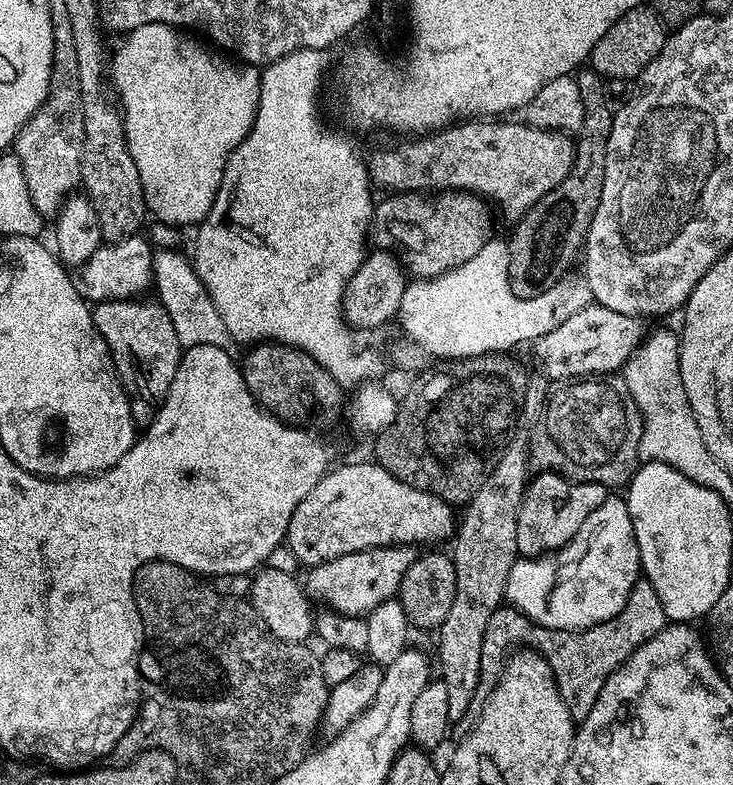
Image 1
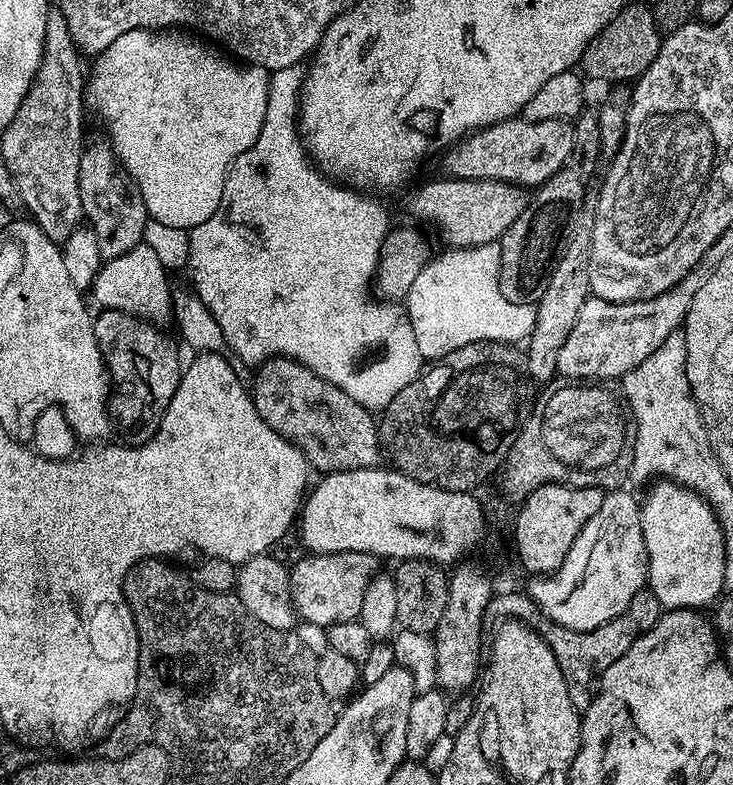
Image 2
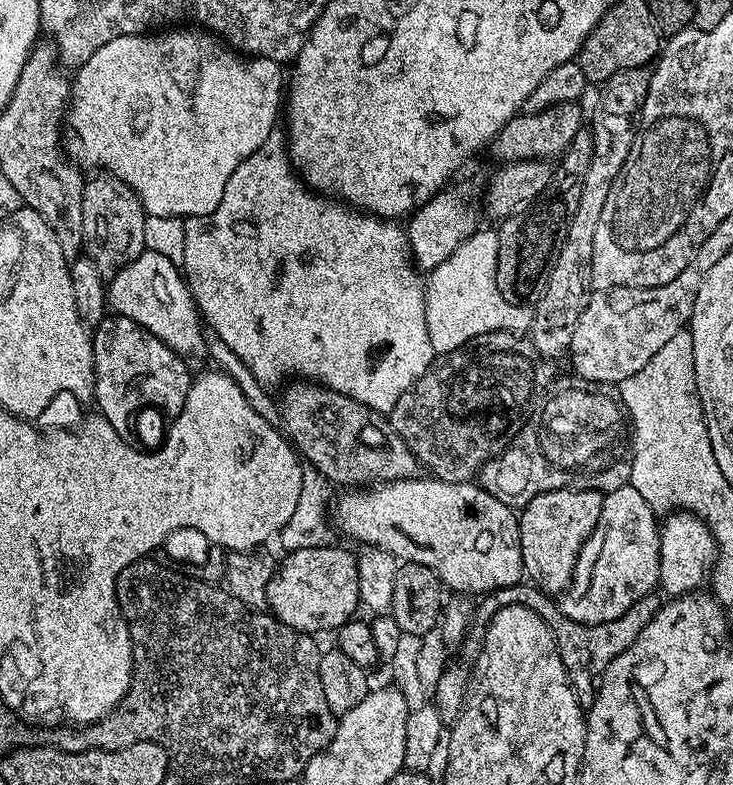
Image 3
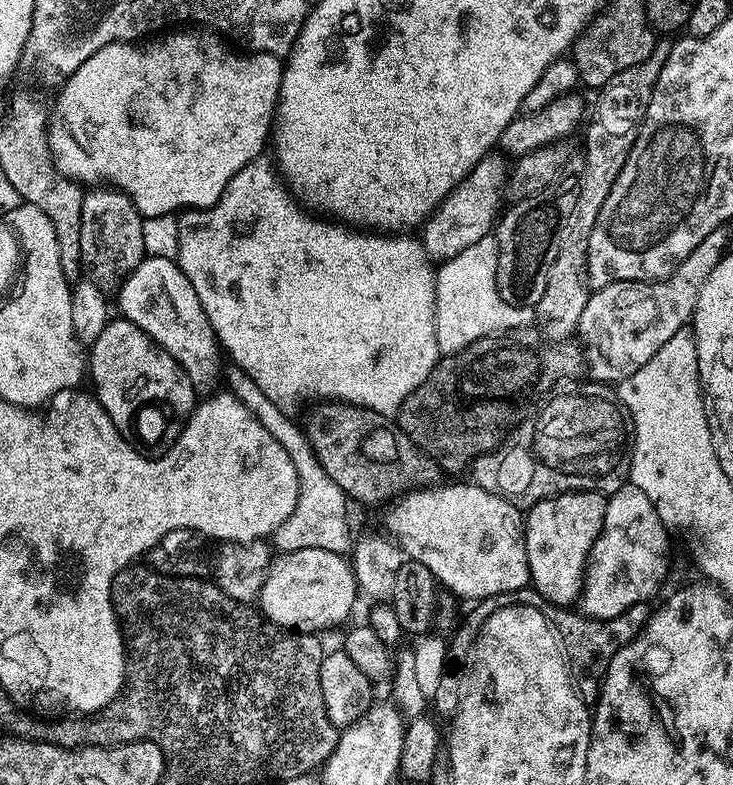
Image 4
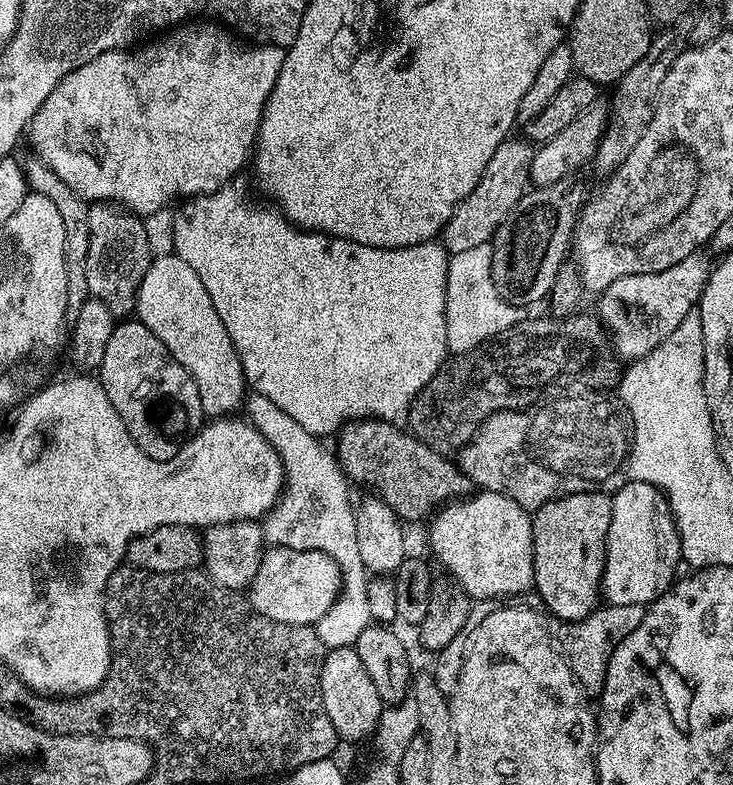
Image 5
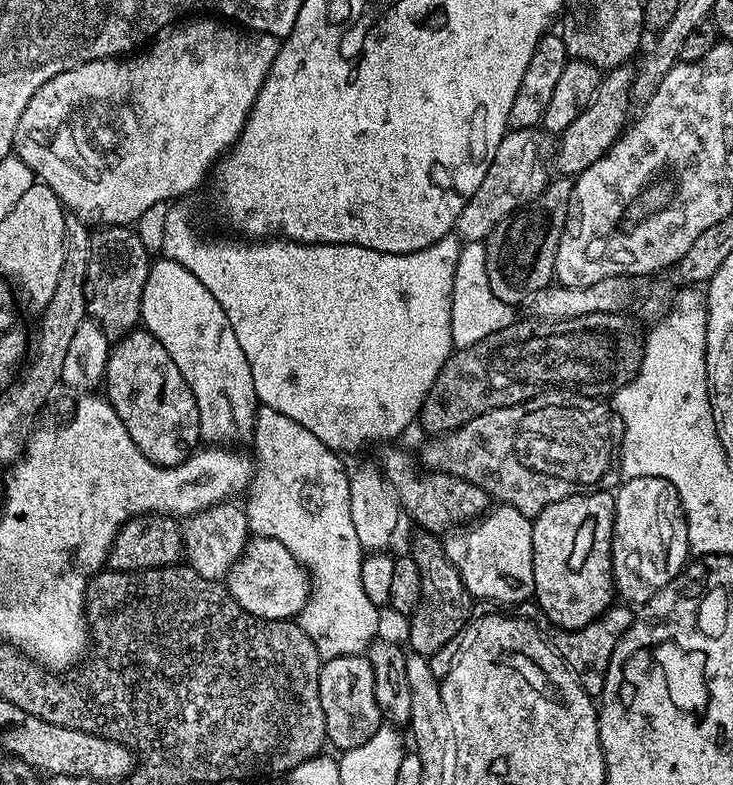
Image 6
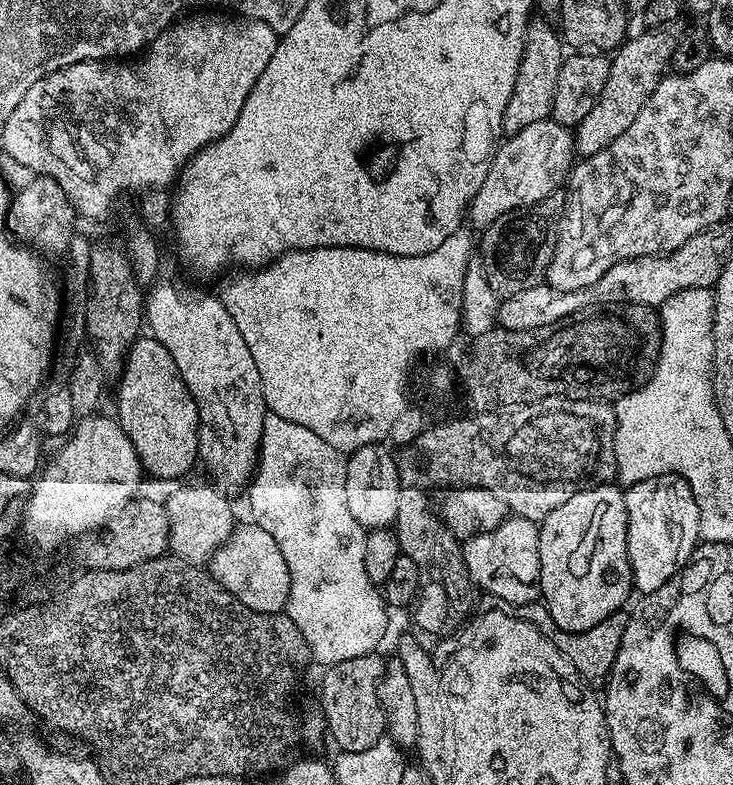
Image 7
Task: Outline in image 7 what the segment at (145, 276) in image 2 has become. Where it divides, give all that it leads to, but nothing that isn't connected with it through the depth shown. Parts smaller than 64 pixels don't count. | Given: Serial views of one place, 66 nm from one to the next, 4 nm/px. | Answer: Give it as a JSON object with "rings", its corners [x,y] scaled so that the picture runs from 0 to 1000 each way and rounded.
{"rings":[[[221,357],[201,368],[199,418],[226,441],[270,517],[271,590],[280,591],[302,611],[302,618],[312,617],[317,622],[337,618],[355,585],[363,529],[352,466],[299,376],[282,377],[267,367],[250,367],[235,357]]]}

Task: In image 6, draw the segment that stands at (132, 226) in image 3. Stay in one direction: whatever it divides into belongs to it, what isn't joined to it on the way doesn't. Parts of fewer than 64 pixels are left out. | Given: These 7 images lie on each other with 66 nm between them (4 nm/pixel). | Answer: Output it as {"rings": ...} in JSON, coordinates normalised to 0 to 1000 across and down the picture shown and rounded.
{"rings":[[[143,285],[132,289],[123,303],[119,401],[139,415],[149,436],[165,433],[192,411],[194,369],[205,340],[205,324],[194,311],[184,289],[173,285]]]}

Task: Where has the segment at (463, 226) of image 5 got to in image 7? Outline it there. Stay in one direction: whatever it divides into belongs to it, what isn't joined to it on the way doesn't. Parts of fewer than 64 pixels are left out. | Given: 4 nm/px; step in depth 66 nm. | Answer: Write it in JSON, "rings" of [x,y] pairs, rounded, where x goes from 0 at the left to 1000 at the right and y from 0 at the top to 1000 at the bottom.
{"rings":[[[752,150],[729,155],[727,159],[718,161],[707,169],[689,175],[677,190],[671,200],[670,214],[663,222],[663,228],[653,238],[652,247],[648,248],[640,260],[638,278],[651,292],[659,293],[674,284],[685,273],[703,270],[708,265],[718,265],[733,260],[739,255],[749,254],[757,248],[759,239],[774,231],[776,222],[786,204],[784,172],[779,164],[769,158],[761,157]]]}

